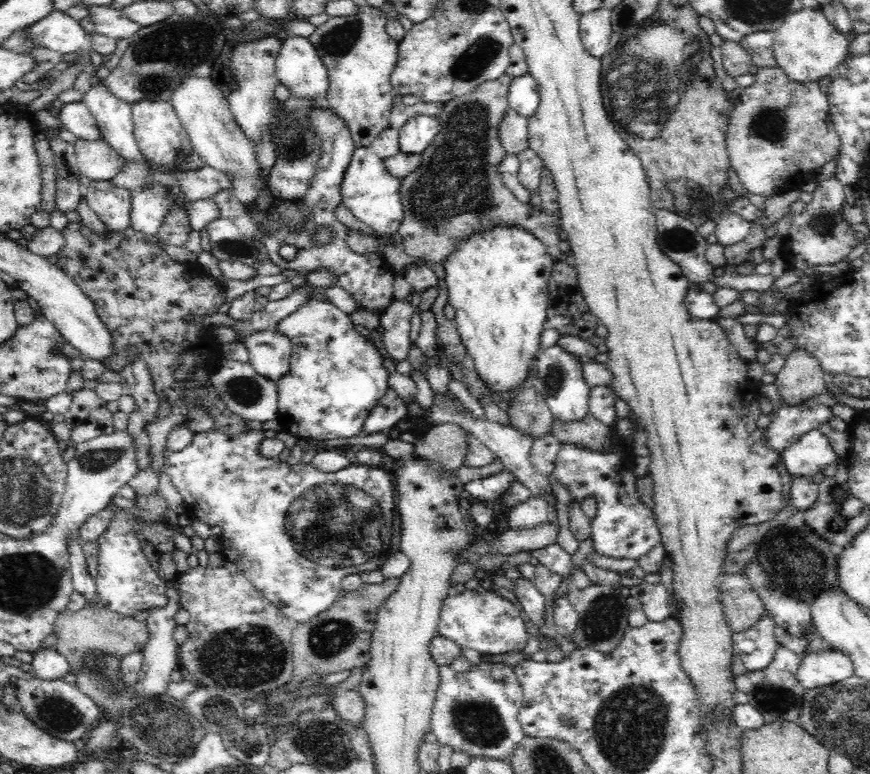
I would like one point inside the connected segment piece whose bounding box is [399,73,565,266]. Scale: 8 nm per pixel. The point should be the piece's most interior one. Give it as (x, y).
(457, 191)

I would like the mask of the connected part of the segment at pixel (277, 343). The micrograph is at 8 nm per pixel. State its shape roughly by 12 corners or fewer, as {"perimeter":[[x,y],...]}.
{"perimeter":[[278,329],[244,343],[259,375],[277,382],[289,371],[294,345]]}

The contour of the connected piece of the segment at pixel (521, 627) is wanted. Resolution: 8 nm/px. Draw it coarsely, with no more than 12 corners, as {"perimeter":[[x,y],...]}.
{"perimeter":[[490,585],[449,594],[438,635],[484,655],[529,639],[514,603]]}

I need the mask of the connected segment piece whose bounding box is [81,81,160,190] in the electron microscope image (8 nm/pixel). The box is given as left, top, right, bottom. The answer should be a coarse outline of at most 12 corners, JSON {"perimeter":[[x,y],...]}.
{"perimeter":[[100,81],[81,101],[100,127],[102,140],[125,164],[139,164],[140,189],[158,186],[159,169],[134,137],[131,104]]}

